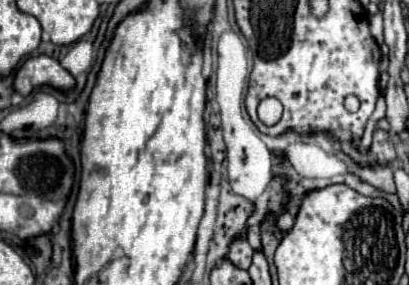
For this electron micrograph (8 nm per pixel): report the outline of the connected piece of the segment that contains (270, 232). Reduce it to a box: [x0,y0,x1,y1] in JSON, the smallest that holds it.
[260,213,286,261]

